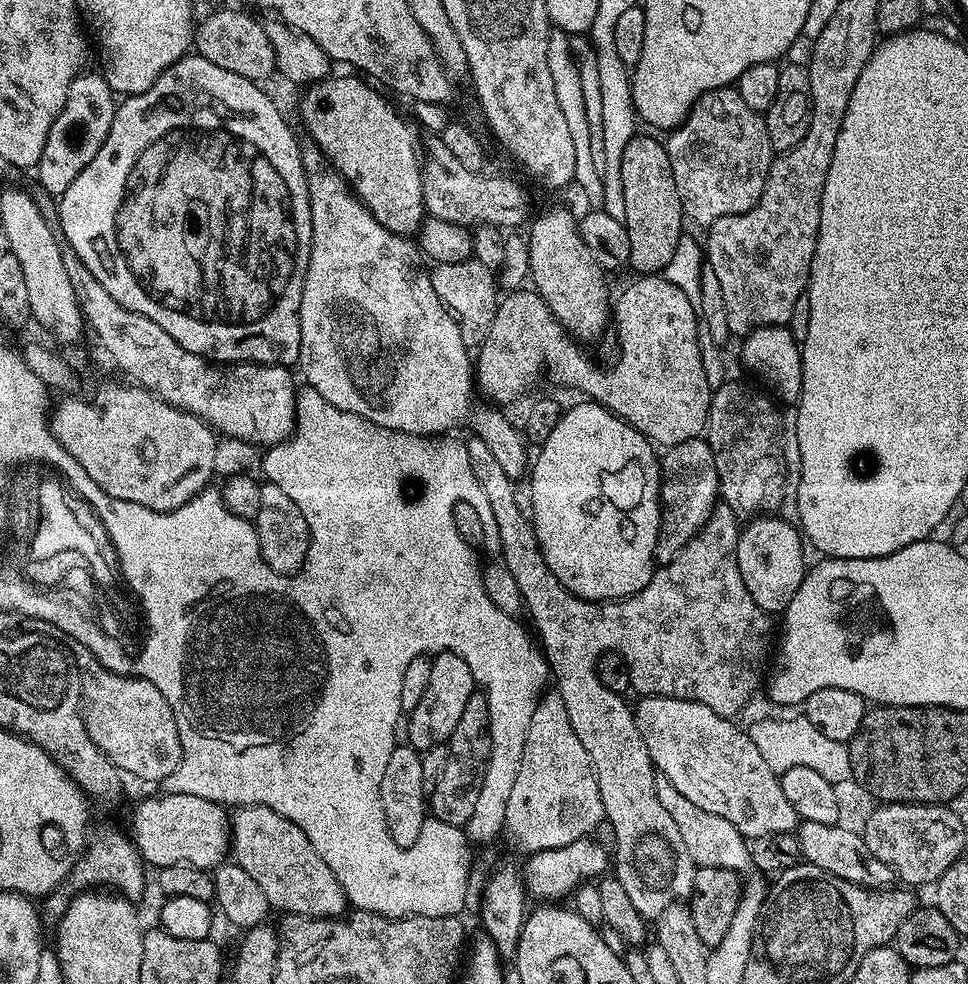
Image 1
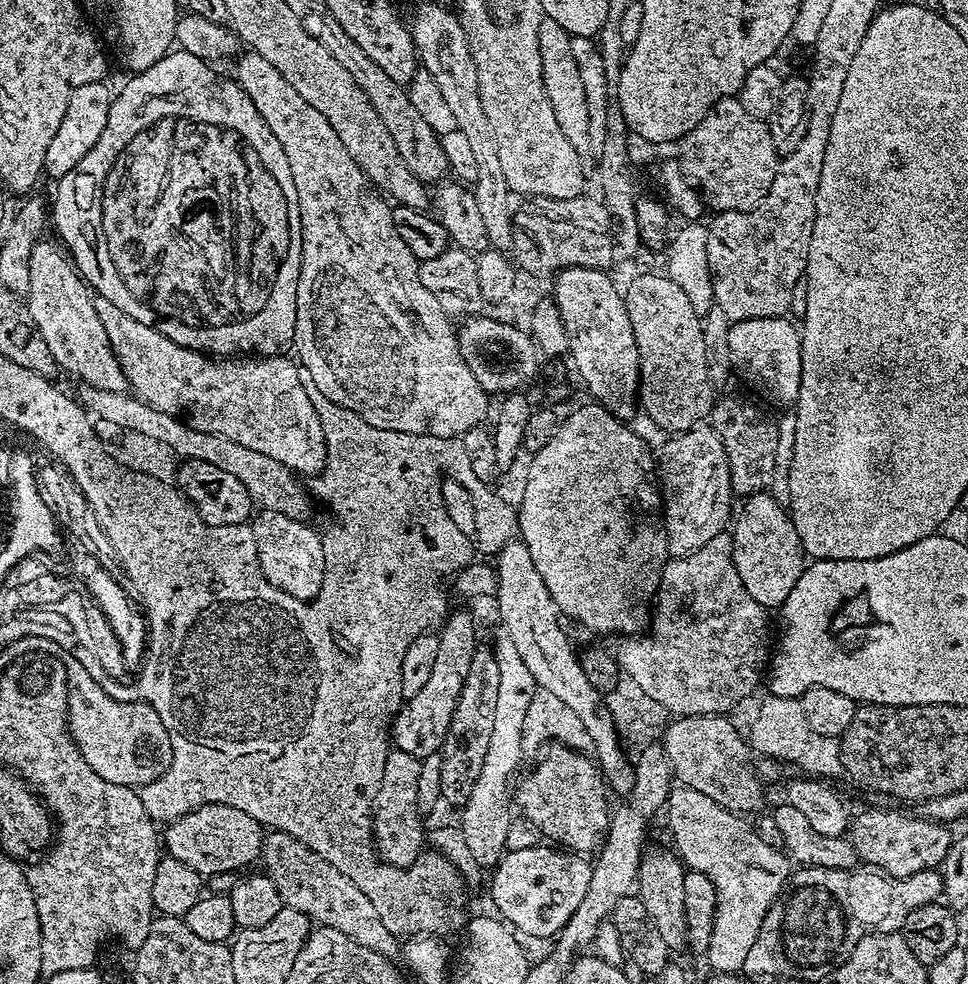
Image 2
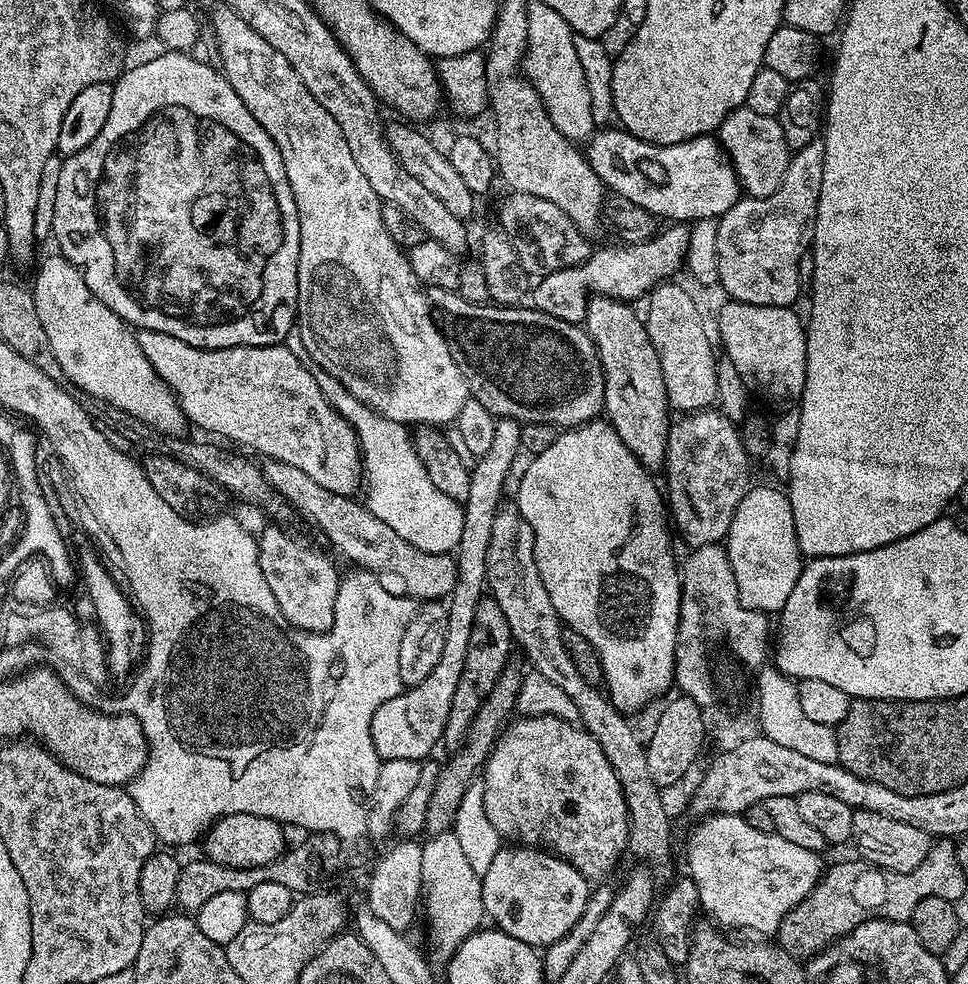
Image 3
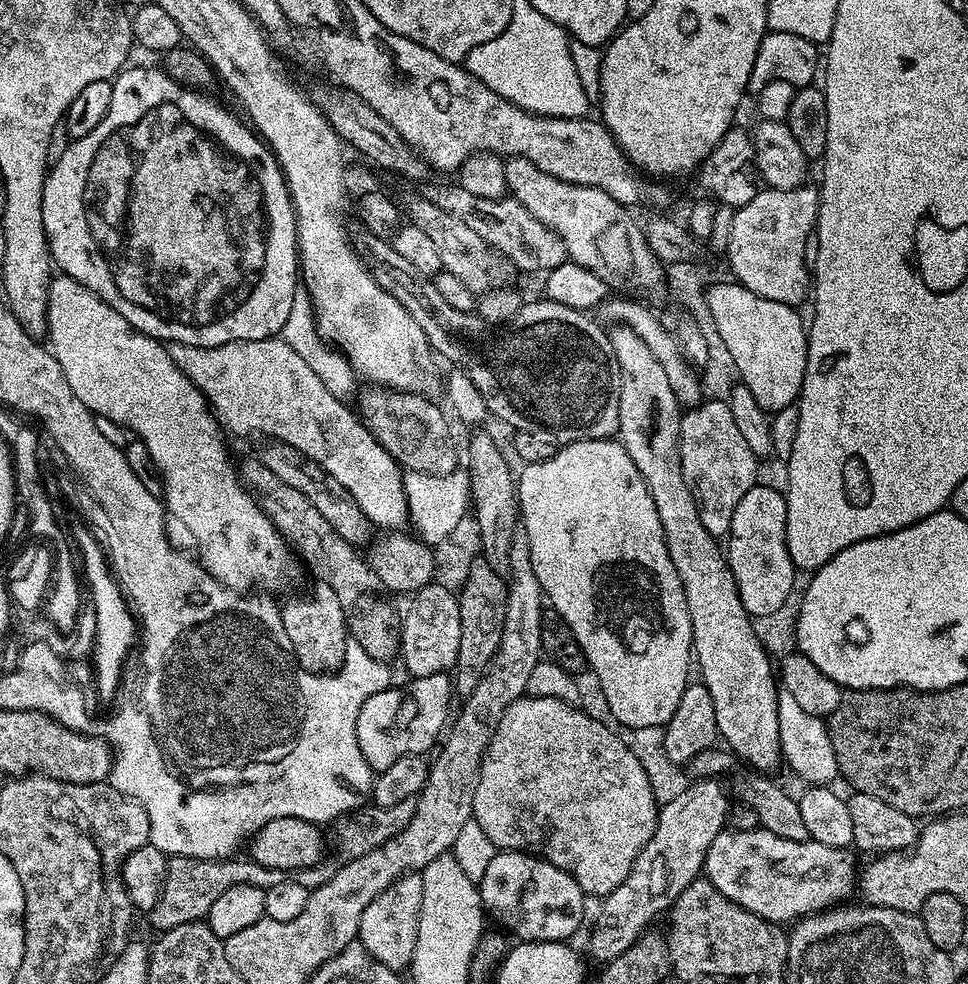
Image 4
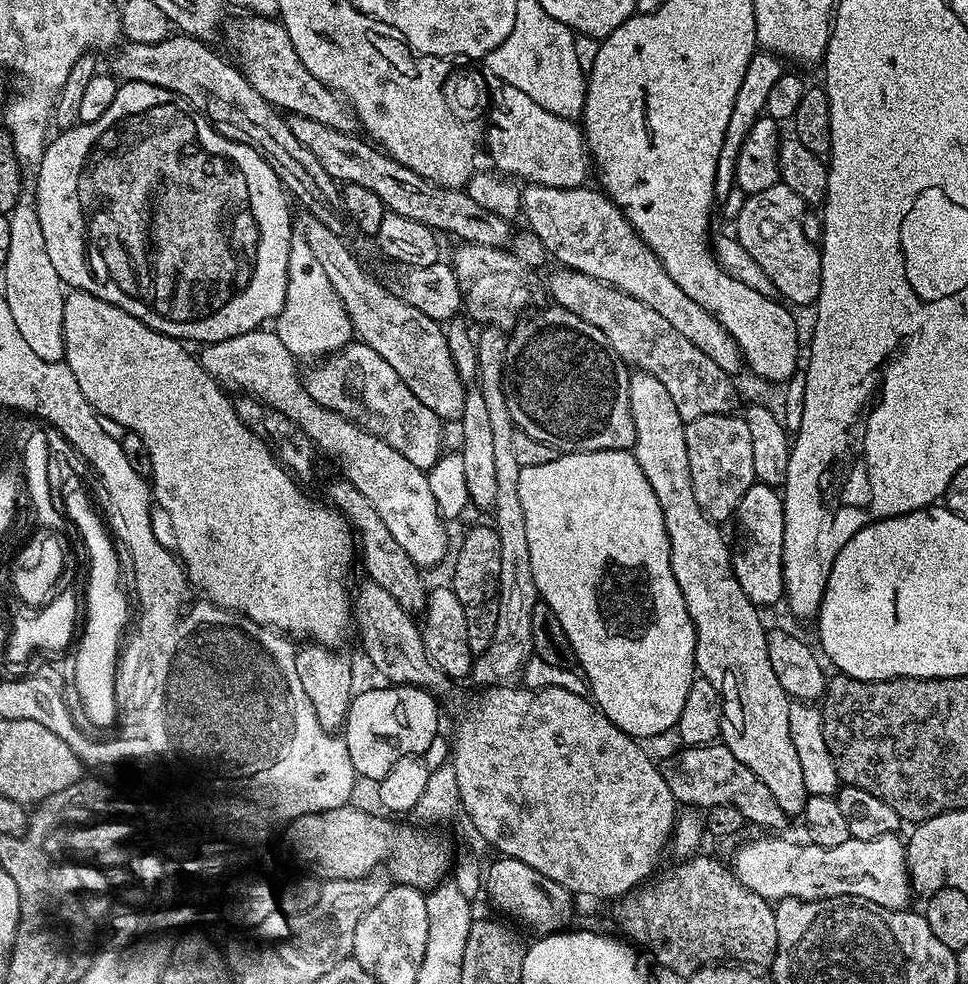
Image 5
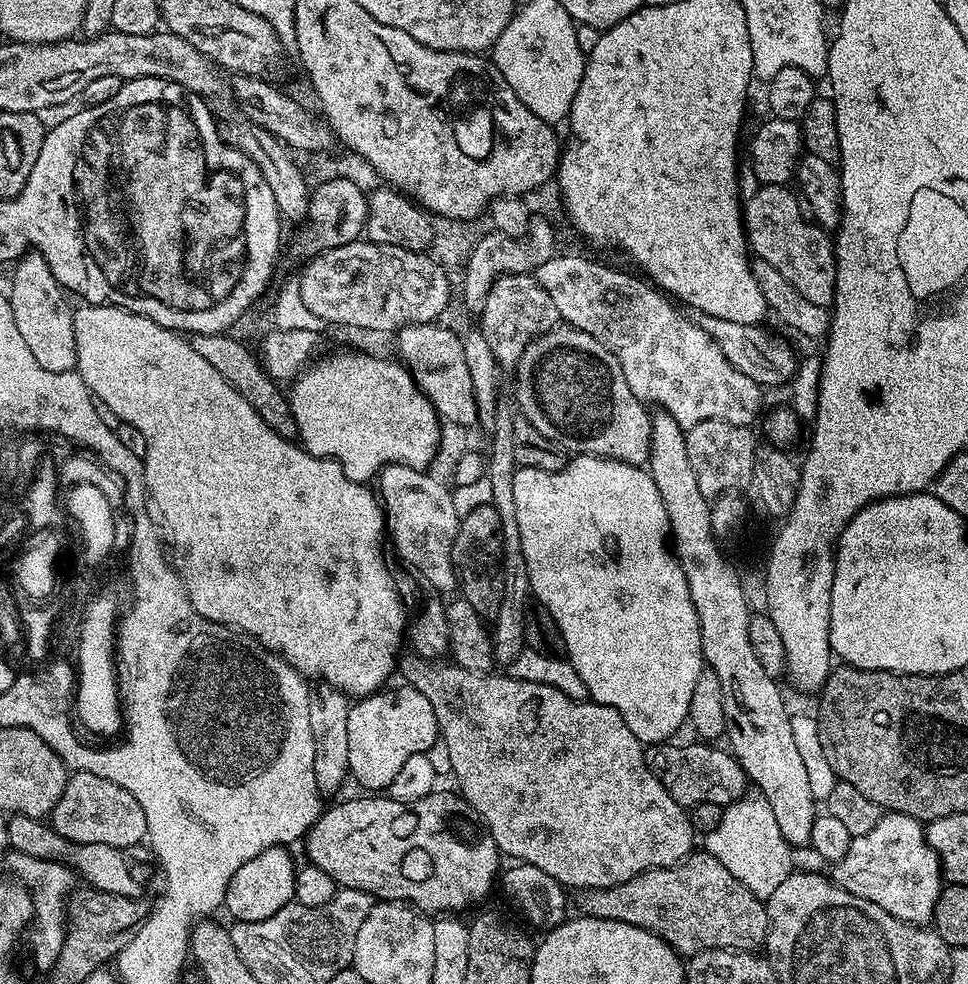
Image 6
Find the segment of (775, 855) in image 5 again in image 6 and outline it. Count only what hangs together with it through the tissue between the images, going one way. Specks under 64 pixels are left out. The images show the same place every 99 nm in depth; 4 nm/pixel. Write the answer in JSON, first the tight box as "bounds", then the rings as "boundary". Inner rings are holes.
{"bounds":[831,812,942,926],"boundary":[[[884,812],[870,834],[853,836],[850,850],[835,861],[831,879],[838,886],[882,906],[886,914],[894,914],[907,924],[928,926],[932,923],[934,906],[942,887],[940,859],[928,845],[926,828],[923,823],[901,812]]]}

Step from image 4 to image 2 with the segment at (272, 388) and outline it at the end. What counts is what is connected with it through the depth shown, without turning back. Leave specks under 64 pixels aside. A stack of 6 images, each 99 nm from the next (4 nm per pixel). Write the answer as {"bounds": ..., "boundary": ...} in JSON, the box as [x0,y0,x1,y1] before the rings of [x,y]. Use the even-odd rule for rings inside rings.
{"bounds":[92,295,328,478],"boundary":[[[93,295],[92,305],[94,310],[98,310],[98,318],[102,318],[106,338],[110,338],[110,346],[124,370],[124,376],[128,379],[128,388],[134,393],[135,399],[143,400],[145,404],[154,406],[171,416],[179,416],[194,430],[202,430],[206,434],[218,434],[222,438],[231,438],[234,442],[239,442],[241,446],[246,446],[250,450],[258,450],[258,454],[266,454],[268,457],[274,458],[274,462],[282,462],[282,466],[286,466],[291,472],[295,472],[301,477],[311,478],[322,471],[328,457],[328,447],[322,430],[322,422],[318,418],[318,410],[314,410],[314,402],[310,402],[310,388],[302,375],[301,369],[293,361],[292,365],[287,360],[289,358],[287,355],[257,356],[255,354],[240,354],[235,358],[217,358],[211,354],[195,352],[195,350],[186,346],[178,346],[178,342],[166,338],[166,334],[162,334],[150,326],[142,326],[142,322],[130,318],[130,314],[122,314],[122,310],[118,310],[118,306],[114,306],[114,302],[106,302],[106,298]]]}

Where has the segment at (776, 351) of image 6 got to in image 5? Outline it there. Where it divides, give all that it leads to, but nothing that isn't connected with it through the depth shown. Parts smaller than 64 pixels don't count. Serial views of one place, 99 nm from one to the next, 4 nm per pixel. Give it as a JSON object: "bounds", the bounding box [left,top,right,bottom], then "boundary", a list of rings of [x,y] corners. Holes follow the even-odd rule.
{"bounds":[520,184,744,374],"boundary":[[[528,184],[523,189],[520,197],[523,219],[528,219],[527,227],[542,238],[542,246],[549,257],[553,261],[556,259],[557,265],[580,271],[644,302],[655,313],[662,314],[674,330],[698,346],[724,372],[736,374],[739,368],[743,369],[744,358],[735,338],[721,326],[714,314],[702,310],[702,306],[698,306],[698,302],[689,298],[682,286],[666,274],[662,262],[637,236],[620,207],[603,191],[593,188],[551,188]]]}

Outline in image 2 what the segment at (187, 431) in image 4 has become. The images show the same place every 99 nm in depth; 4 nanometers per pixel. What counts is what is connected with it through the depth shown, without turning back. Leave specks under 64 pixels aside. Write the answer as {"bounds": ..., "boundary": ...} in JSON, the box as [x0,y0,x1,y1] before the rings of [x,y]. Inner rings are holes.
{"bounds":[26,238,128,392],"boundary":[[[48,238],[34,246],[30,256],[30,288],[26,295],[29,314],[65,373],[77,376],[77,381],[98,390],[123,392],[128,388],[128,379],[110,346],[110,338],[106,338],[102,318],[98,318],[98,310],[94,310],[93,293],[71,259],[57,248]]]}

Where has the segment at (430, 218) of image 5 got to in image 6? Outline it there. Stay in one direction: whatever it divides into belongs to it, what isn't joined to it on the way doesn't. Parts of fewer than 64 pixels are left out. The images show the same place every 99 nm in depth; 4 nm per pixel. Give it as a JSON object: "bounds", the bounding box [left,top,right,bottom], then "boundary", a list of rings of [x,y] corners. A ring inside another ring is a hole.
{"bounds":[230,75,334,152],"boundary":[[[233,75],[230,80],[230,88],[236,91],[240,104],[244,107],[243,115],[262,126],[274,138],[278,138],[289,149],[300,152],[328,152],[334,144],[331,128],[315,111],[307,112],[292,96],[287,96],[280,88],[275,88],[273,81],[259,76]]]}

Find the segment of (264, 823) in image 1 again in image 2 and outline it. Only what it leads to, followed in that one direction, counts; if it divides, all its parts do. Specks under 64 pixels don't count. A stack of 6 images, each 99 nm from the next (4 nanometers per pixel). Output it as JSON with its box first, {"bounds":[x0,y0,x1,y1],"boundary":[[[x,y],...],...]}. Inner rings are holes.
{"bounds":[262,831,402,958],"boundary":[[[269,831],[264,837],[264,850],[262,853],[263,871],[278,886],[278,894],[282,898],[285,908],[293,908],[302,914],[306,914],[313,925],[338,930],[338,934],[346,934],[358,946],[366,946],[366,950],[374,950],[378,954],[389,958],[401,955],[402,944],[374,910],[370,898],[338,870],[326,858],[322,858],[310,849],[298,838],[294,838],[285,832]]]}

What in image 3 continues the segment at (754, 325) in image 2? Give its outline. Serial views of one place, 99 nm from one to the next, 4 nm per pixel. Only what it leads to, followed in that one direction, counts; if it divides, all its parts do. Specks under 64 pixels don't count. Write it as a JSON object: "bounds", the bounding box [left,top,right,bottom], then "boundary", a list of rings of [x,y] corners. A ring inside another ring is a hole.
{"bounds":[718,300,806,406],"boundary":[[[732,300],[720,312],[718,329],[724,343],[723,355],[734,362],[734,370],[748,387],[749,393],[765,396],[780,406],[799,401],[806,382],[806,324],[792,313],[791,307],[750,306]]]}

